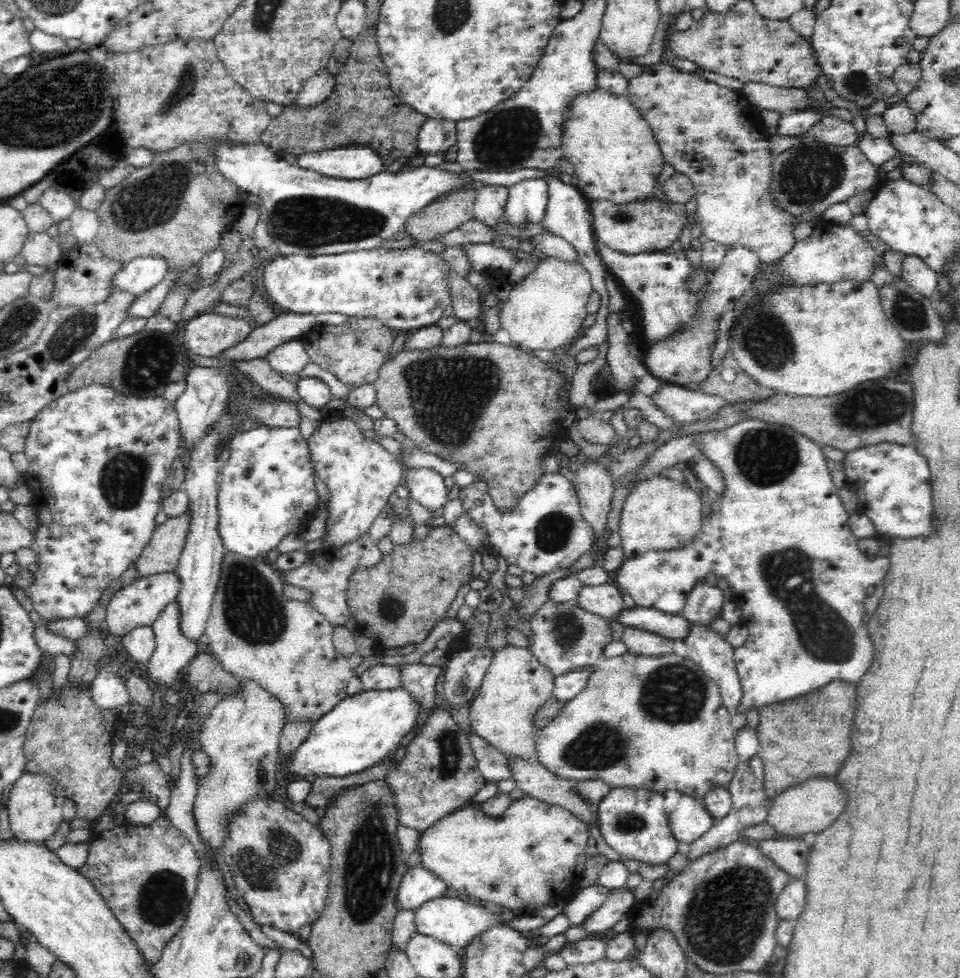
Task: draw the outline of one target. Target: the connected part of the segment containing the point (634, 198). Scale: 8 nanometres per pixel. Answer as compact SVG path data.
M602 88L576 94L562 112L562 122L564 158L576 168L576 176L580 178L578 190L582 196L592 202L616 202L618 206L656 200L654 186L666 160L648 126L648 120L642 118L630 98L610 94Z

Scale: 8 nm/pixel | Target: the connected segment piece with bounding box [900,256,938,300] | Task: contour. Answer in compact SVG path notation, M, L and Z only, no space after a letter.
M910 256L904 260L900 278L906 280L912 288L916 288L916 292L924 294L926 300L932 298L934 292L938 290L938 274L930 270L918 256Z

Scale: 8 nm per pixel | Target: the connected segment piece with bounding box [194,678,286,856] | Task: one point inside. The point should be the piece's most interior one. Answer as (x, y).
(242, 735)

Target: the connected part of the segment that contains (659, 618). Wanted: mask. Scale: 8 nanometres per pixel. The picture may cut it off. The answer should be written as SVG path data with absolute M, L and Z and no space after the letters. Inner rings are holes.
M630 608L624 610L622 616L616 618L618 624L626 626L634 626L640 628L642 632L652 632L656 636L662 636L666 640L672 642L686 642L692 632L694 626L690 622L686 622L686 618L680 616L672 616L672 614L664 614L660 610L652 610L652 608Z

